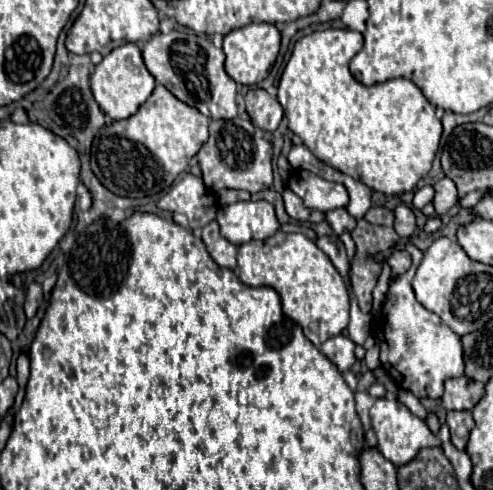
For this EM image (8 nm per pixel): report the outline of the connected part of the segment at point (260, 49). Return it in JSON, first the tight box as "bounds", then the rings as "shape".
{"bounds":[224,24,280,84],"shape":[[[246,24],[224,36],[224,54],[226,54],[226,74],[238,84],[258,84],[268,76],[270,66],[274,64],[280,50],[280,32],[274,24]]]}

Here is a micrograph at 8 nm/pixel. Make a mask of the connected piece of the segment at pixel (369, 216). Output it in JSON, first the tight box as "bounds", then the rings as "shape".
{"bounds":[365,206,394,226],"shape":[[[384,206],[370,208],[365,215],[365,219],[378,226],[392,226],[394,222],[393,213]]]}

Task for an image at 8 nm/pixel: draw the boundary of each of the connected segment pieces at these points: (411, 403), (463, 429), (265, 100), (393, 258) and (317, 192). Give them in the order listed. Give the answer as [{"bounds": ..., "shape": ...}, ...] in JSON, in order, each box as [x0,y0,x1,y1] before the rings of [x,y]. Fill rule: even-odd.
[{"bounds":[396,390,426,420],"shape":[[[398,390],[396,398],[398,398],[412,414],[416,414],[416,416],[422,418],[422,420],[426,420],[426,410],[424,410],[424,406],[420,404],[420,400],[418,400],[412,392],[408,392],[408,390]]]},{"bounds":[446,410,474,450],"shape":[[[460,410],[460,412],[448,412],[446,414],[446,424],[450,428],[450,436],[452,436],[452,444],[458,450],[466,448],[468,442],[468,434],[474,428],[474,418],[470,410]]]},{"bounds":[244,88,282,132],"shape":[[[262,88],[250,90],[244,98],[246,98],[246,112],[248,112],[252,124],[262,130],[274,132],[282,120],[280,102]]]},{"bounds":[386,251,411,279],"shape":[[[393,251],[386,259],[386,263],[391,267],[390,279],[396,279],[408,270],[411,266],[410,255],[404,251]]]},{"bounds":[288,170,348,212],"shape":[[[308,170],[292,172],[292,176],[288,180],[288,188],[304,200],[306,208],[328,212],[334,208],[348,206],[348,192],[342,184],[328,182]]]}]

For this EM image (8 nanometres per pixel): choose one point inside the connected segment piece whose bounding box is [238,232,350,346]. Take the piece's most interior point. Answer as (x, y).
(312, 292)

